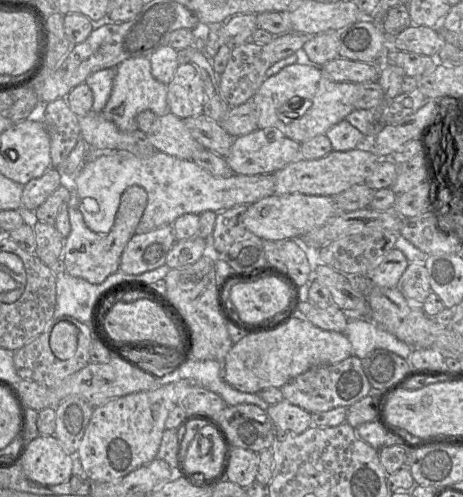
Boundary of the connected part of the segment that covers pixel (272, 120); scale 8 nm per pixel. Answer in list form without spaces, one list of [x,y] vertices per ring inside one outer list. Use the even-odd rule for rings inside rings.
[[[291,64],[263,81],[252,100],[258,112],[258,128],[277,128],[284,136],[303,143],[326,132],[355,109],[357,85],[335,82],[324,75],[321,66]]]

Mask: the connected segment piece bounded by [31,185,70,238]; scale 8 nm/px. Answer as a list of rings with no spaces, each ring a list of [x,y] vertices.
[[[59,186],[47,199],[32,213],[32,220],[54,226],[64,237],[70,233],[68,202],[70,193],[65,186]]]

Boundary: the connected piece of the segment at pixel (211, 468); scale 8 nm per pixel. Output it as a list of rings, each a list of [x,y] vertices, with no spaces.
[[[207,424],[190,442],[186,454],[181,455],[181,468],[190,476],[210,480],[220,470],[223,443],[217,431]]]

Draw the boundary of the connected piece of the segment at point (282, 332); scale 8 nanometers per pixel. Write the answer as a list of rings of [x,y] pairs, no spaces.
[[[295,316],[271,332],[246,334],[233,344],[222,363],[223,379],[241,392],[258,393],[268,387],[281,388],[312,367],[336,364],[352,355],[352,345],[343,332],[323,330]]]

